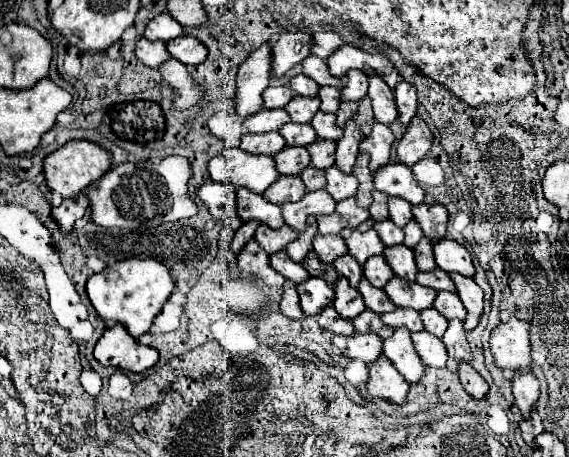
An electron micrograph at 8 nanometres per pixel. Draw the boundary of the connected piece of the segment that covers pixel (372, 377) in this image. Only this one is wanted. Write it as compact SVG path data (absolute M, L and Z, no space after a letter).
M379 357L379 361L369 365L367 391L371 397L385 399L391 405L405 405L409 387L411 385L399 375L387 357Z

